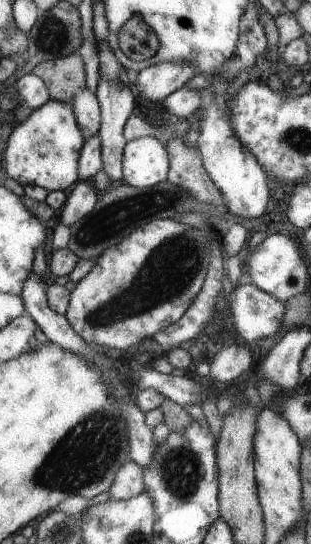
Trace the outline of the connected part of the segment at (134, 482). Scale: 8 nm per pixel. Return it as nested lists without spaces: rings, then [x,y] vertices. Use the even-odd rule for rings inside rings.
[[[127,460],[113,476],[110,486],[105,491],[112,500],[126,500],[143,492],[141,468]]]

